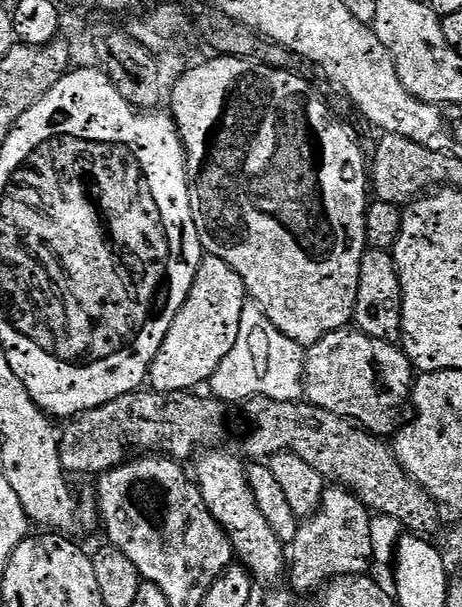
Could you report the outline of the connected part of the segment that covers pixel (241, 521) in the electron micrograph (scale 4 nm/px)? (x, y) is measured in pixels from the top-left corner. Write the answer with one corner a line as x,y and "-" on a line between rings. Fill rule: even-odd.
209,449
196,460
197,475
195,471
195,482
197,488
201,490
203,501
215,517
215,521
229,535
229,540
233,546
233,554
239,560
240,566
246,567
249,574
253,576
258,584
277,583
281,579
281,574
287,571
287,551
283,544
275,537
271,525
267,525
267,517
259,513
259,505
255,501
255,493
251,493
249,484
249,472
246,464
242,462
236,454
228,455
225,449

